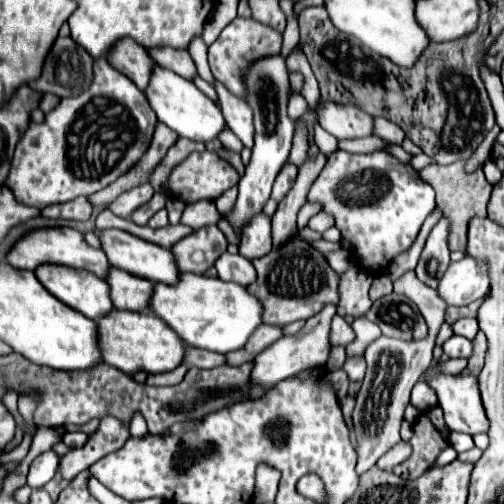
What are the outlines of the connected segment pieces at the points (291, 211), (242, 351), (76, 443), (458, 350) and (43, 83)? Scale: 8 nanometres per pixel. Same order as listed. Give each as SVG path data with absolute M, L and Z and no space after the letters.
M319 154L315 160L305 160L305 164L299 170L299 176L285 196L285 200L279 204L275 216L273 216L273 246L287 244L287 240L293 240L297 236L297 212L307 202L307 192L313 184L313 180L323 170L327 158L325 154Z
M261 324L261 328L257 328L251 338L247 340L247 344L235 352L229 352L225 356L225 364L227 366L241 366L245 362L251 362L259 352L263 352L269 344L273 344L277 338L283 336L283 330L277 326L267 326Z
M65 432L63 436L63 442L69 446L69 448L81 448L85 442L87 442L87 434L83 432Z
M451 336L445 344L443 344L443 352L449 358L469 358L473 350L473 344L461 336Z
M57 38L53 44L41 78L33 80L29 86L39 92L51 92L59 98L77 96L85 92L93 82L93 56L85 52L71 38Z

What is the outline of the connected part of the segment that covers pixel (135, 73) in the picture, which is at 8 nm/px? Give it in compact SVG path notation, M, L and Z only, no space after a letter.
M121 38L117 40L117 44L113 44L113 48L109 50L107 62L115 70L131 78L139 90L143 90L149 84L149 76L155 66L155 62L149 58L145 48L129 38Z

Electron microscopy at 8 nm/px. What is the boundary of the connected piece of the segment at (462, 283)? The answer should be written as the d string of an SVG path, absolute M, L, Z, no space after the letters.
M471 256L451 262L437 286L437 294L447 306L467 306L475 300L481 300L487 290L487 266Z

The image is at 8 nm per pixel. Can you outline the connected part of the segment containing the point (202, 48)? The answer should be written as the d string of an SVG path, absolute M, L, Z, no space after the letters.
M193 38L191 40L191 44L189 44L189 48L187 48L187 52L191 54L191 58L193 58L193 62L195 62L195 66L197 66L197 72L199 72L199 76L203 78L203 80L207 80L207 82L215 82L215 78L213 78L213 74L211 74L211 70L209 70L209 64L207 64L207 44L203 42L203 38Z

